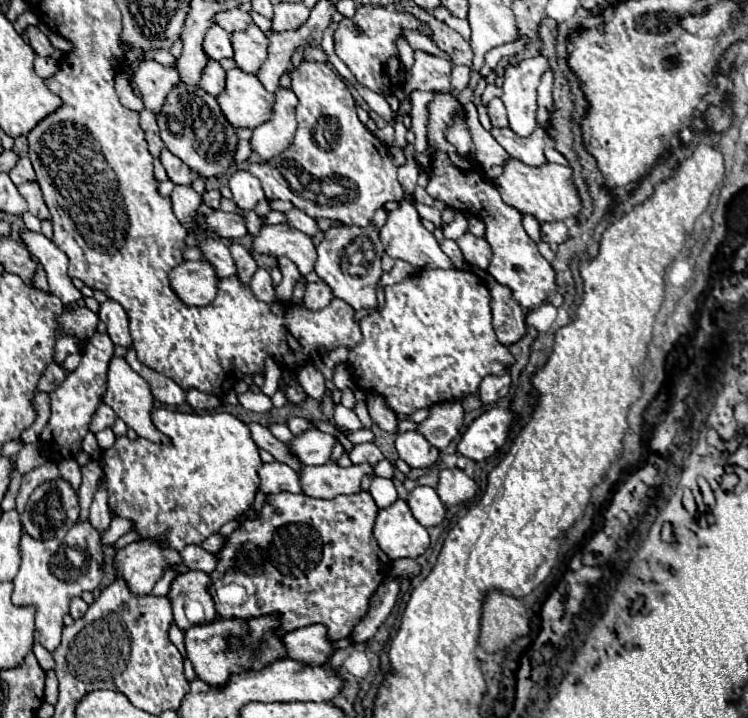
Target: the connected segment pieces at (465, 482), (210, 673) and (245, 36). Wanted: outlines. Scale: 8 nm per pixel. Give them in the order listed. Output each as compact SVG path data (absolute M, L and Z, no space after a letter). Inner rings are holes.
M442 469L440 481L436 487L436 493L440 495L444 505L460 505L474 497L476 483L464 475L460 469Z
M216 617L208 625L194 625L184 635L186 657L190 659L196 675L210 685L224 685L230 675L242 673L248 669L260 669L270 661L284 657L282 639L274 635L278 627L276 617L258 617L258 619L220 619Z
M250 25L242 31L234 31L230 39L234 47L236 67L242 67L242 71L246 73L256 73L266 59L266 35L256 25Z

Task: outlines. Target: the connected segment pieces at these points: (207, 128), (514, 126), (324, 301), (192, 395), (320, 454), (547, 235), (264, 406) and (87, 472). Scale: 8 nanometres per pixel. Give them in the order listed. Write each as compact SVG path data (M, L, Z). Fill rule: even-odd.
M184 83L176 85L162 105L162 111L158 115L158 127L164 147L202 177L218 177L232 167L232 157L238 145L236 129L226 121L216 99L204 89Z
M520 59L504 67L504 95L510 129L522 137L536 129L536 89L548 69L546 59Z
M318 281L318 283L310 283L306 285L306 295L302 301L302 307L306 307L308 311L320 311L322 307L326 307L332 301L332 293L328 289L326 283Z
M188 389L186 401L192 405L194 411L212 411L220 405L220 399L216 395L208 395L208 393L202 393L198 389Z
M308 429L300 435L296 435L288 443L288 447L290 447L290 453L302 465L324 465L330 461L330 453L332 453L334 443L336 443L336 437Z
M558 221L558 223L540 223L540 231L542 231L542 241L554 241L554 243L562 243L568 239L568 227Z
M248 390L238 395L238 401L244 409L250 409L250 411L270 411L272 409L272 399L264 393L256 394Z
M90 461L82 467L82 485L78 489L78 497L80 497L80 521L78 523L84 523L88 519L88 507L96 493L100 477L102 477L102 471L96 461Z

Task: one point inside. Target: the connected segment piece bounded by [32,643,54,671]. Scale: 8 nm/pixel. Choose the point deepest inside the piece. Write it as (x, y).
(44, 658)

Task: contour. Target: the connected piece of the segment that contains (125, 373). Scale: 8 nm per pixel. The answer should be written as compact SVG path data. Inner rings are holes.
M114 357L112 363L108 365L108 375L106 375L106 391L102 395L102 401L114 409L114 413L130 427L134 429L140 437L152 441L152 443L168 443L168 439L152 425L150 411L154 407L154 397L150 393L150 385L126 363L124 357Z

